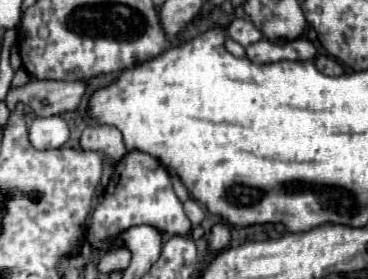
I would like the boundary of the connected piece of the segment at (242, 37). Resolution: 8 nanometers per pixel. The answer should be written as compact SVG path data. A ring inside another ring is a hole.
M235 18L229 26L227 26L227 32L229 32L229 38L239 42L241 46L249 46L257 40L263 38L263 34L255 28L255 24L251 20L245 20L245 18Z

